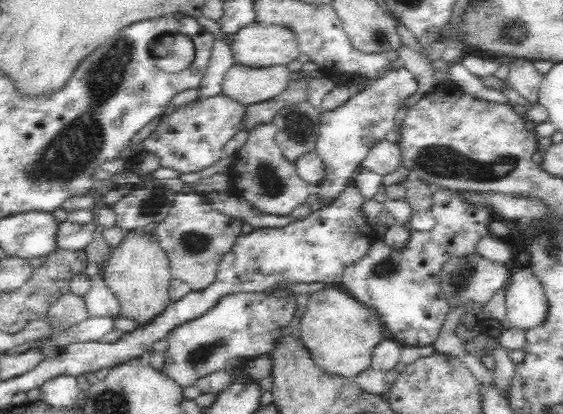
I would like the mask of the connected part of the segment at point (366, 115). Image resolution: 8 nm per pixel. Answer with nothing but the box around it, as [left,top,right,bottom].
[313,66,418,205]

